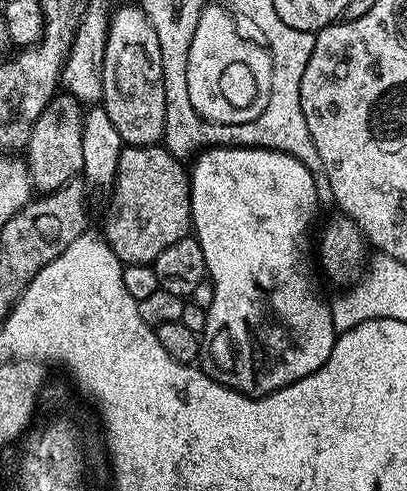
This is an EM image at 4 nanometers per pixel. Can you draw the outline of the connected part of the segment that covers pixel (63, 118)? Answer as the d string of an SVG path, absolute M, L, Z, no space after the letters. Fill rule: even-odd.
M67 91L59 92L44 107L44 111L40 111L24 150L30 184L39 194L54 193L60 187L69 185L82 173L84 167L83 116L84 105Z

